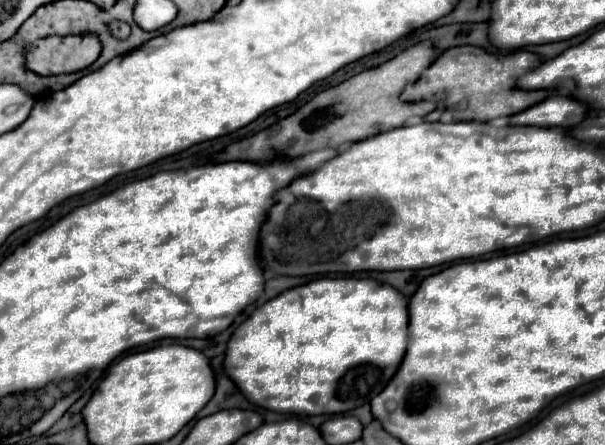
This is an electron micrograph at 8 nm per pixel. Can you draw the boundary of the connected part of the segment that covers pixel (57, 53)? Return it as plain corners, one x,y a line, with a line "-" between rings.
54,36
36,40
26,50
26,64
32,72
42,76
68,74
88,68
100,56
100,42
96,36

